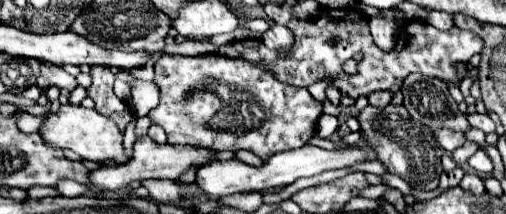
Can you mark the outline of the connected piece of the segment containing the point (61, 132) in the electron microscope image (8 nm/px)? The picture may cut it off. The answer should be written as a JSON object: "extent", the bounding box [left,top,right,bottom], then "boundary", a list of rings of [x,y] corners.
{"extent":[39,103,127,163],"boundary":[[[71,103],[61,105],[57,113],[51,115],[45,113],[39,135],[43,137],[45,145],[51,145],[55,149],[71,149],[77,155],[81,155],[81,159],[99,161],[99,163],[115,159],[117,163],[127,163],[123,151],[123,133],[117,129],[117,125],[111,119],[103,117],[95,109],[85,109],[81,105],[71,105]]]}

